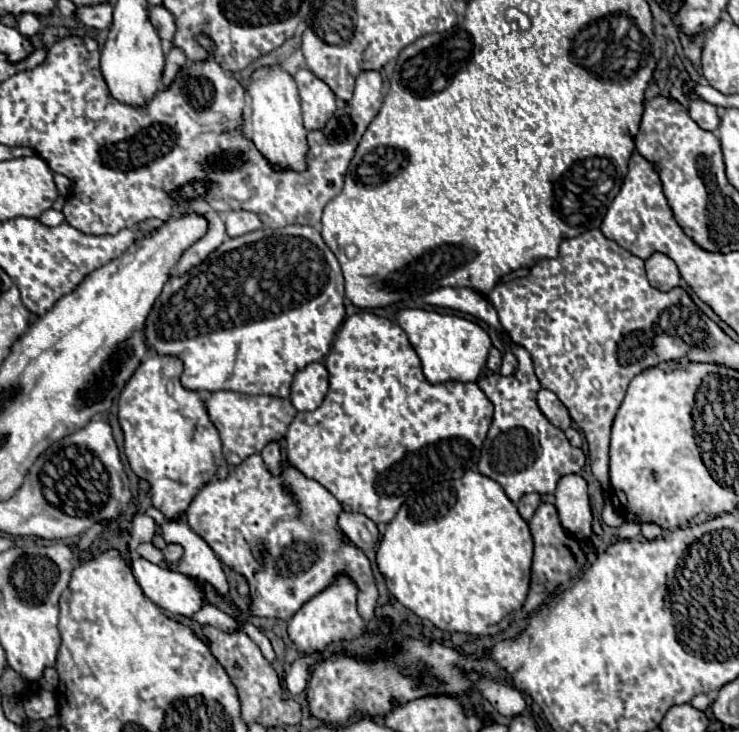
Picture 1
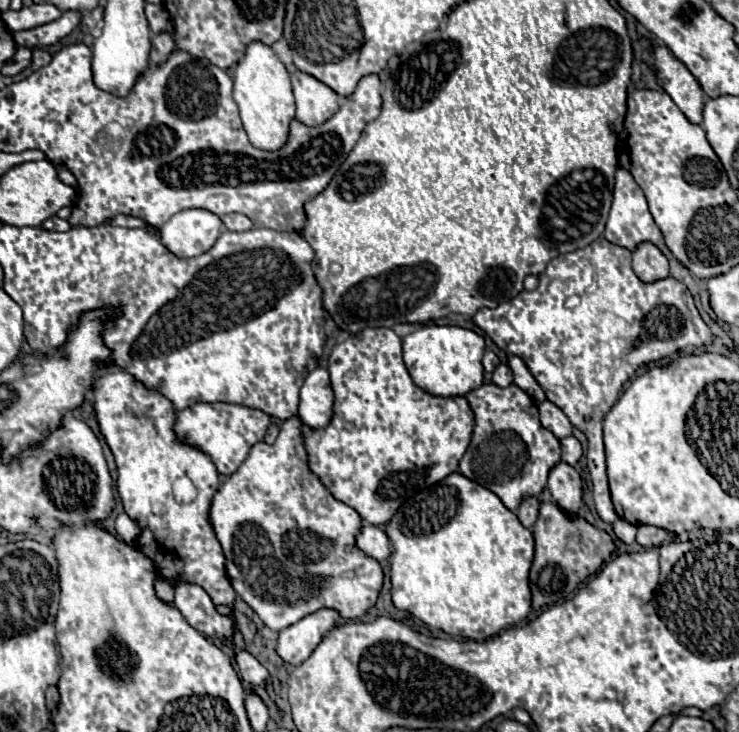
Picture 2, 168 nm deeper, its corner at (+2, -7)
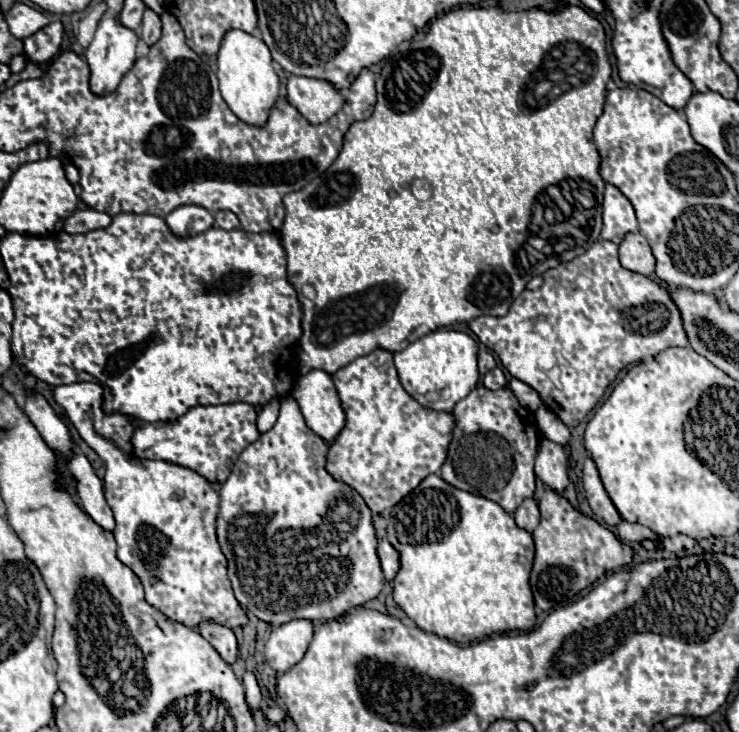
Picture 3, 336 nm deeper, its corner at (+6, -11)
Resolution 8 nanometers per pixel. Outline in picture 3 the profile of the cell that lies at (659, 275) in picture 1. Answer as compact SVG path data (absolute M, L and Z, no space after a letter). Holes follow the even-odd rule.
M628 232L624 236L624 240L618 244L618 256L624 268L644 274L644 276L654 274L656 260L650 252L648 240L640 232Z

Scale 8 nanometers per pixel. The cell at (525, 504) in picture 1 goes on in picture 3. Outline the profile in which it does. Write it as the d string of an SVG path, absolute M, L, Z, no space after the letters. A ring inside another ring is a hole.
M534 498L524 500L518 510L514 512L514 520L520 528L524 528L526 532L532 532L538 524L540 524L540 512L538 512L538 504Z

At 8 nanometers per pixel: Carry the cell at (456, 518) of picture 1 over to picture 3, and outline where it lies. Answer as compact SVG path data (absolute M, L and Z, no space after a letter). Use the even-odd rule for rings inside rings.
M430 474L426 476L426 480L422 480L418 484L418 488L414 488L414 492L410 492L410 496L402 498L394 508L388 510L390 514L390 522L388 522L388 540L394 544L394 548L398 548L400 552L400 572L394 578L394 602L408 614L410 620L416 622L418 628L422 628L424 632L432 632L438 634L446 640L458 642L458 644L468 644L472 640L490 636L490 634L502 634L502 632L510 632L510 630L530 630L536 624L536 612L534 612L534 596L532 596L532 588L530 588L530 570L532 570L532 560L534 560L534 542L532 536L518 528L514 518L510 514L504 512L502 506L498 506L492 500L486 500L482 496L474 496L470 492L458 490L454 486L450 486L448 482L444 482L438 474Z

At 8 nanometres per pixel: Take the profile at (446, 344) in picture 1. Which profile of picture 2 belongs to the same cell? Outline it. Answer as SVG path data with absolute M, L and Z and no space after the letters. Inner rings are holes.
M420 326L402 338L404 364L416 386L436 396L464 396L478 388L484 378L484 338L460 326Z

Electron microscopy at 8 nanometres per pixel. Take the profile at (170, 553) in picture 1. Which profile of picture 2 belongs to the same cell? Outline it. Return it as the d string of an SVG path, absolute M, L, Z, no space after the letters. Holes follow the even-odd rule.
M178 580L174 604L182 612L182 616L188 620L188 624L198 632L220 638L220 640L232 638L234 620L230 616L220 616L214 608L214 602L206 594L206 590L198 588L198 584Z

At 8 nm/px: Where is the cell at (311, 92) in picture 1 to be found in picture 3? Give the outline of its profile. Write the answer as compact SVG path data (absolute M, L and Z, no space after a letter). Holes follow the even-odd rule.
M290 76L288 78L288 102L296 106L310 124L322 124L342 108L344 98L326 80Z

